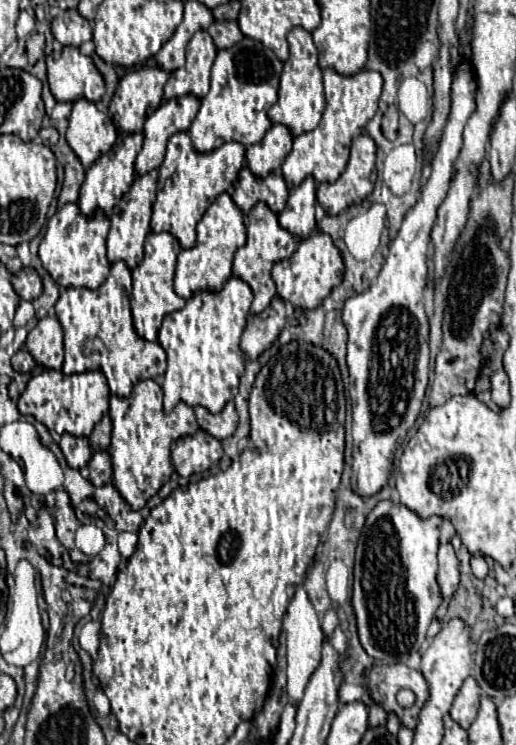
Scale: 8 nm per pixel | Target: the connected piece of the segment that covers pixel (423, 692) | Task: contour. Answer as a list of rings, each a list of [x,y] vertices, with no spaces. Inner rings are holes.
[[[374,663],[370,669],[366,669],[364,677],[372,701],[378,703],[386,713],[394,713],[400,719],[402,727],[416,729],[416,717],[420,715],[424,701],[428,701],[428,681],[424,681],[424,675],[420,671],[406,665]],[[404,687],[416,693],[416,703],[410,709],[402,709],[396,703],[396,693]]]

